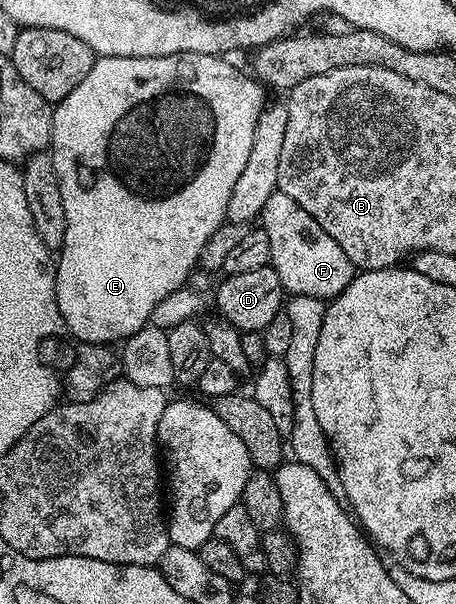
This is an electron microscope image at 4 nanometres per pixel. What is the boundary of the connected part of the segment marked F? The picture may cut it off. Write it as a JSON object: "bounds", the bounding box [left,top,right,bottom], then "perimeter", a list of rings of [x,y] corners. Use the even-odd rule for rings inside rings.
{"bounds":[259,189,357,301],"perimeter":[[[278,189],[270,193],[259,222],[266,237],[270,237],[270,266],[278,273],[278,281],[282,281],[289,296],[305,295],[330,301],[338,297],[357,274],[357,267],[346,253],[342,253],[338,241],[334,241],[334,237],[330,237],[330,233],[326,233],[326,229],[322,229],[322,225],[294,201],[294,197],[286,197],[286,193]]]}

